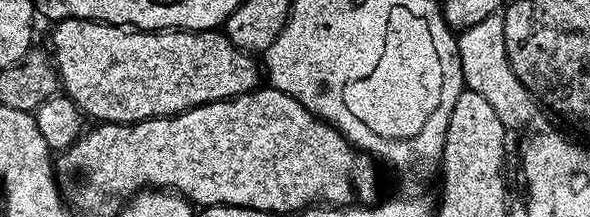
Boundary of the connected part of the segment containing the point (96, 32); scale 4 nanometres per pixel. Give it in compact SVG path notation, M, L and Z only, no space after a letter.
M66 18L55 23L52 30L52 50L51 57L56 64L56 72L60 76L60 84L63 93L76 103L79 110L83 110L89 119L100 118L101 123L118 122L121 124L131 124L134 122L145 122L147 118L166 118L174 114L180 114L183 110L192 110L196 106L205 106L208 102L224 102L228 98L237 98L243 94L257 89L262 82L262 66L256 62L251 53L247 50L240 50L223 32L219 29L201 30L199 32L189 32L187 30L169 30L167 32L141 32L135 28L125 28L123 26L113 26L107 22L93 22L82 18Z

